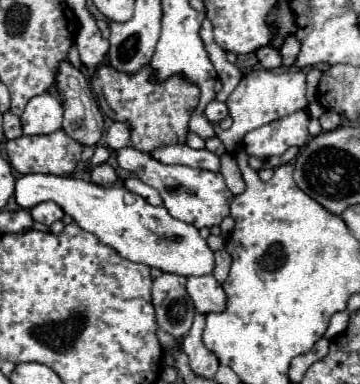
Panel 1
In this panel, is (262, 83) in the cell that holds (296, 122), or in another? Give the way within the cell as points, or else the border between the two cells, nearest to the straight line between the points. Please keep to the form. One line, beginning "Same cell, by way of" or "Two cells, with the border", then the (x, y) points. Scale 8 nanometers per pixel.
Two cells, with the border (251, 131), (263, 127), (263, 125), (273, 123), (273, 121), (277, 121), (281, 117), (291, 115), (295, 111), (305, 110)

